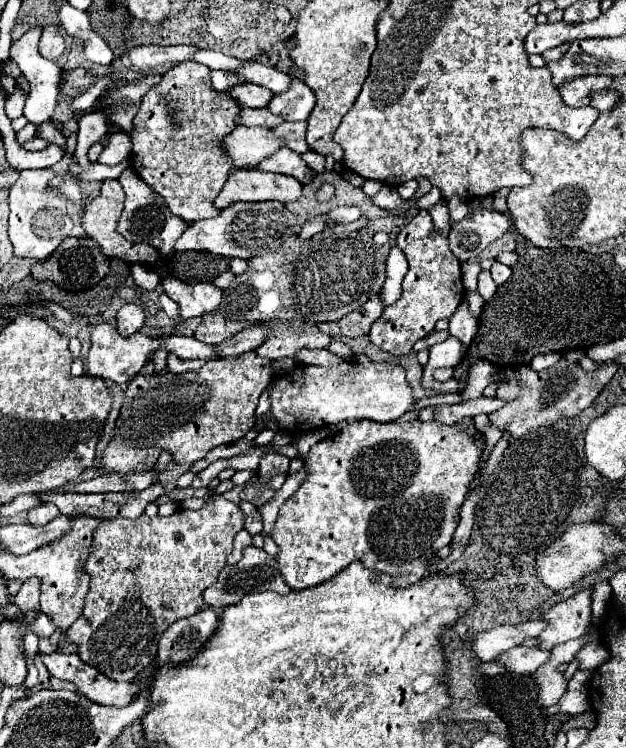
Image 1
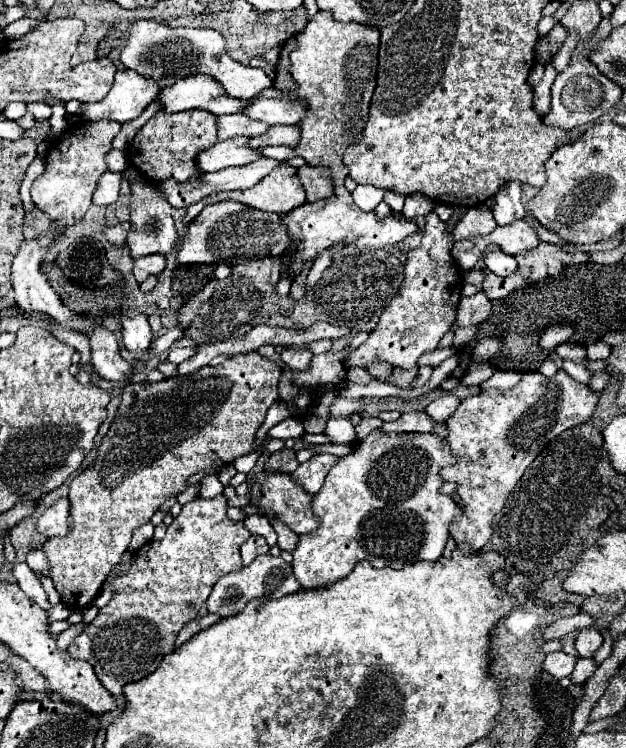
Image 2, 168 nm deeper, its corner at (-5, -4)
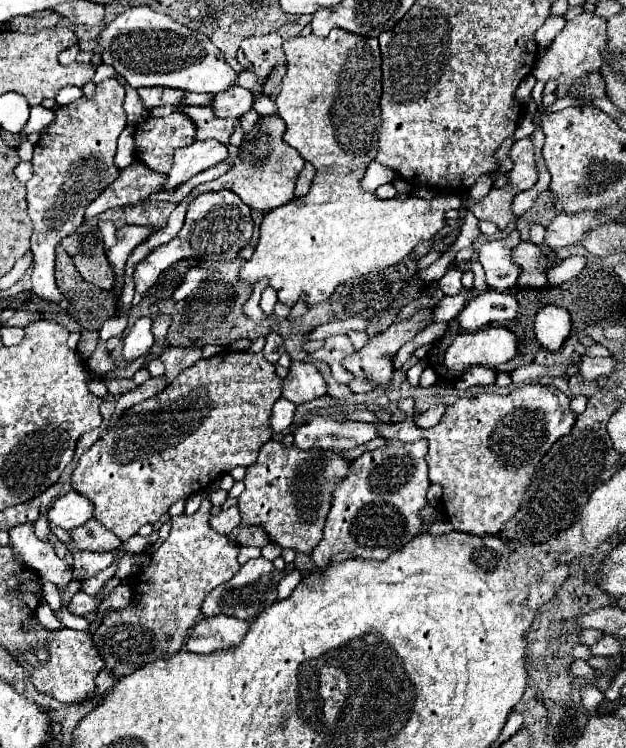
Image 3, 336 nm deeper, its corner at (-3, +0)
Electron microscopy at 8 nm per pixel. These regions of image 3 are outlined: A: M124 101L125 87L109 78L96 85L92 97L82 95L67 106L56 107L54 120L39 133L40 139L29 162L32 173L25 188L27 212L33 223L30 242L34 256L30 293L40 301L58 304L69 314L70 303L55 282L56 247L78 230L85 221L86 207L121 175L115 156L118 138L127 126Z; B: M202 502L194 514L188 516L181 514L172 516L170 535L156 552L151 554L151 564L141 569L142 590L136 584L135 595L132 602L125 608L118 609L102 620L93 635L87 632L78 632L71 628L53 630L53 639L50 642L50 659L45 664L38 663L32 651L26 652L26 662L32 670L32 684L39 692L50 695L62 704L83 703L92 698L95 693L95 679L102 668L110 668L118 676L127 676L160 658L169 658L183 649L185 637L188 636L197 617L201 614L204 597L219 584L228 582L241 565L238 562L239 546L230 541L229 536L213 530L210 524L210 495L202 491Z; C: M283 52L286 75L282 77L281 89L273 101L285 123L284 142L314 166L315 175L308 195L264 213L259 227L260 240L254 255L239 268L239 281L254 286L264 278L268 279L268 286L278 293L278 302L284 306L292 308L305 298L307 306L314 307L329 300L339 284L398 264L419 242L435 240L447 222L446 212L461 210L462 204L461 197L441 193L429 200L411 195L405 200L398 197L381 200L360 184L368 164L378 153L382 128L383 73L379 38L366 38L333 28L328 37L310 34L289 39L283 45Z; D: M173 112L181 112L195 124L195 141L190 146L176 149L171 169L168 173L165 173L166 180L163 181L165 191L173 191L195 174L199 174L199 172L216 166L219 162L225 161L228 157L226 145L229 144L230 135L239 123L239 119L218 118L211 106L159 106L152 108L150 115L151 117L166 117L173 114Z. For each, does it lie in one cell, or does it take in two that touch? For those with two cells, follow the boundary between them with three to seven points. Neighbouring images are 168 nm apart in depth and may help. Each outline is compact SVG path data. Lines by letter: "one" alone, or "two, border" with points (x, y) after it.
A: one
B: two, border (92, 635), (91, 638), (95, 650), (105, 666)
C: one
D: two, border (195, 141), (215, 139), (225, 145)

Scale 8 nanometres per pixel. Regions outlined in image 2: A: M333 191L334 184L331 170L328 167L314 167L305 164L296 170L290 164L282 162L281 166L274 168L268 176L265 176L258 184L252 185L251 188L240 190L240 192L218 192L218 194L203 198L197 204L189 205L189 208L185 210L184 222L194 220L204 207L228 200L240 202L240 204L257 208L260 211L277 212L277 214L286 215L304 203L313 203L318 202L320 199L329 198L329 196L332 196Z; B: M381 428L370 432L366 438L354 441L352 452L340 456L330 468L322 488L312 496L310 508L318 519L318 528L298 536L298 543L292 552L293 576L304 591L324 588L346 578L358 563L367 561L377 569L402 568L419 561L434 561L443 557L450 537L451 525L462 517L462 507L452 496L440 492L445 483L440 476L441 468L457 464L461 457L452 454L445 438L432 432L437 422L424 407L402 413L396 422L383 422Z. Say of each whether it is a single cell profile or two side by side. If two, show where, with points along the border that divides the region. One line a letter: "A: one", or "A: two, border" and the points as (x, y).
A: two, border (297, 170), (296, 175), (304, 188), (307, 202)
B: two, border (379, 429), (386, 432), (431, 432)

